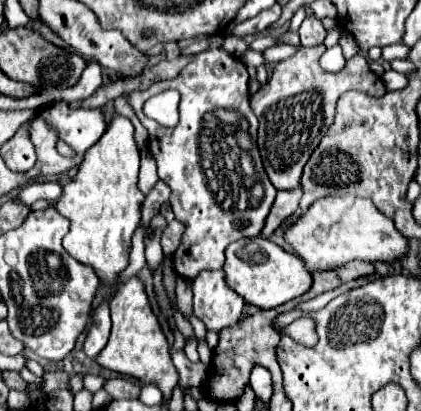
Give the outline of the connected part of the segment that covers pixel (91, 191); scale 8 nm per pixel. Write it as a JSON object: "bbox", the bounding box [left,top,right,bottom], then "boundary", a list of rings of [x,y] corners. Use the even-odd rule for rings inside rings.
{"bbox":[55,117,145,287],"boundary":[[[115,117],[105,135],[85,153],[75,179],[63,187],[63,197],[55,209],[71,221],[71,231],[63,239],[65,251],[95,269],[101,283],[109,287],[119,285],[121,271],[129,265],[131,237],[139,225],[139,207],[145,195],[137,189],[139,149],[133,139],[133,125],[129,119]]]}

